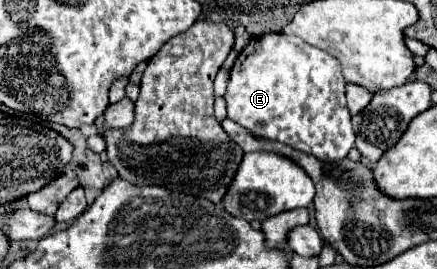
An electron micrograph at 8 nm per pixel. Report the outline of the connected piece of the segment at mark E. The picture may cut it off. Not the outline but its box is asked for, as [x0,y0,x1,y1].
[224,33,356,161]

